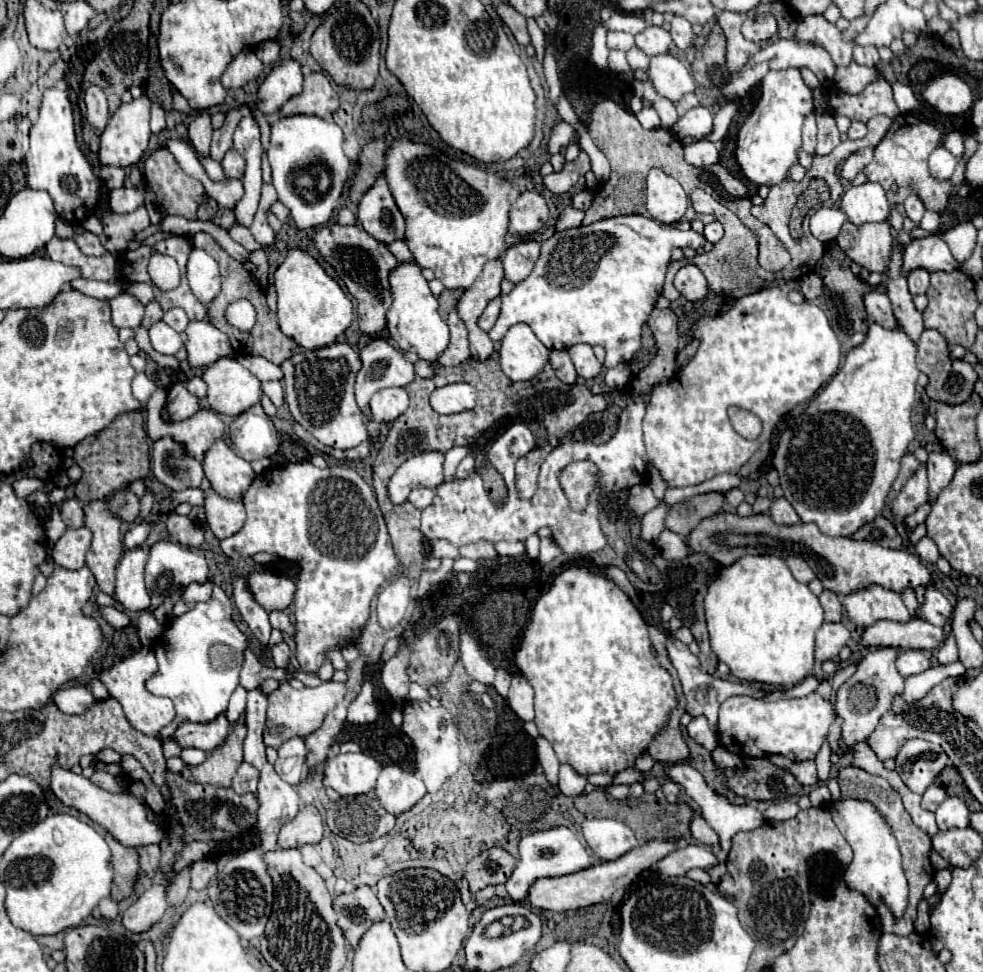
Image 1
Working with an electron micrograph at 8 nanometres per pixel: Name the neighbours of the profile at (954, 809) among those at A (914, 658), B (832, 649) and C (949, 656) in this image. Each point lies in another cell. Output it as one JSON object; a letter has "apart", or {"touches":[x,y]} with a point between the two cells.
{"A":"apart","B":"apart","C":"apart"}

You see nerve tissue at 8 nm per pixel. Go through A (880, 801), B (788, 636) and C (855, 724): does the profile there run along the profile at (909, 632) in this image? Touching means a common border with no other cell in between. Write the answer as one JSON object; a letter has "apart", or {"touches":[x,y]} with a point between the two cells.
{"A":"apart","B":"apart","C":{"touches":[886,646]}}

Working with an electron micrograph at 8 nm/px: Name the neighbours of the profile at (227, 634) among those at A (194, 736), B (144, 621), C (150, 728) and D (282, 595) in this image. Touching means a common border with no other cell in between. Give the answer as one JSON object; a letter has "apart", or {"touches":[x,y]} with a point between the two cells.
{"A":{"touches":[196,722]},"B":{"touches":[161,635]},"C":{"touches":[160,695]},"D":"apart"}

